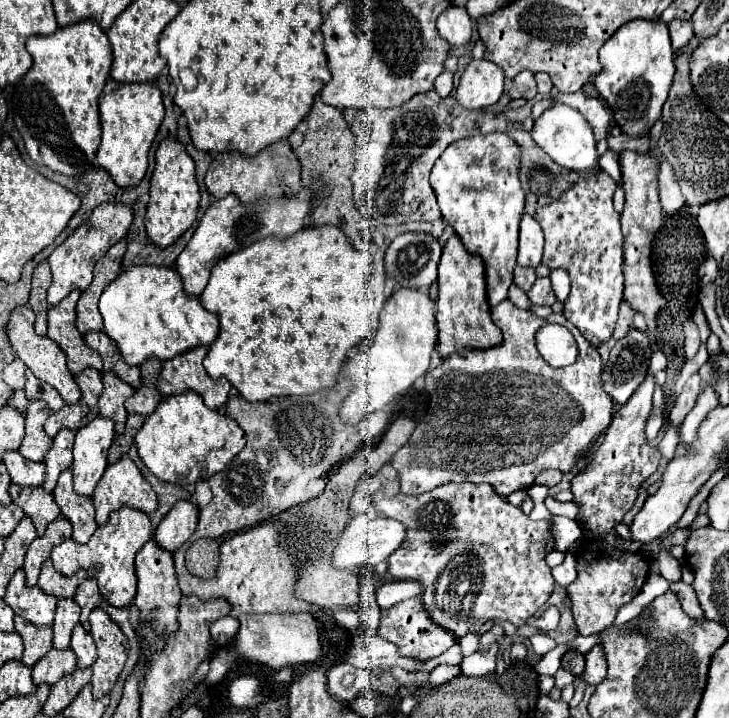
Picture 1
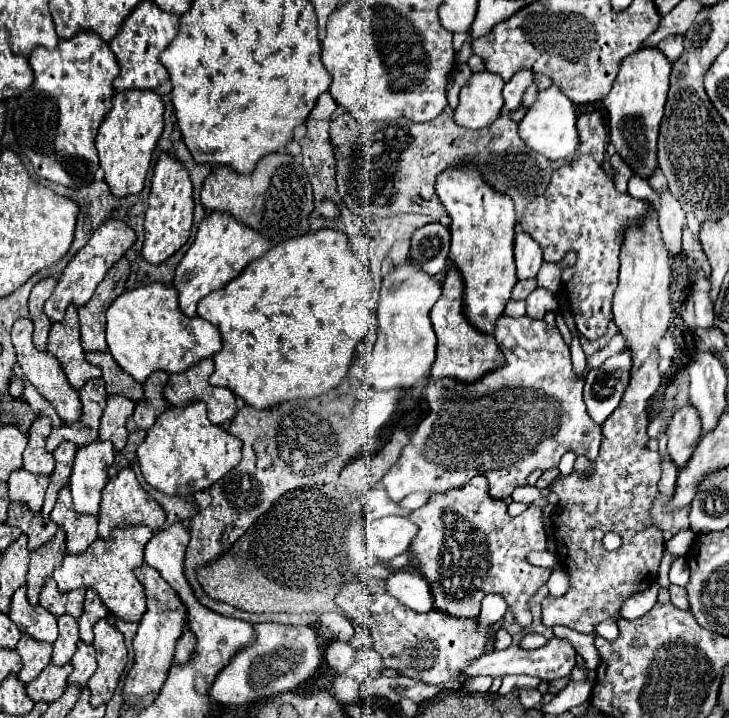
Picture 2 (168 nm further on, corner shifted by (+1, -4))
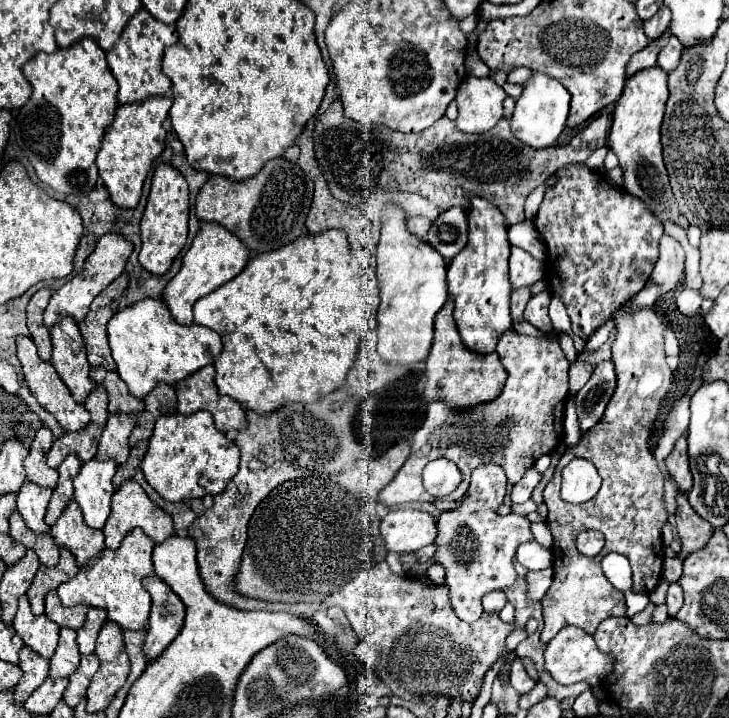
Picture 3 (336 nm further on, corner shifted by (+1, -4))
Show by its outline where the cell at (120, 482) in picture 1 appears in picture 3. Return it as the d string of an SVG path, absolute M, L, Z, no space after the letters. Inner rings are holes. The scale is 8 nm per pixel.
M130 479L130 481L124 481L124 485L122 485L122 487L114 493L114 497L112 497L112 511L110 511L110 517L108 517L108 521L106 521L104 529L102 529L104 535L106 535L106 547L108 547L108 549L120 547L124 535L128 535L134 527L140 527L150 539L154 539L156 545L160 545L160 543L166 541L170 535L174 535L172 517L170 517L166 511L158 509L158 507L148 499L148 495L144 493L144 489L142 489L134 479Z

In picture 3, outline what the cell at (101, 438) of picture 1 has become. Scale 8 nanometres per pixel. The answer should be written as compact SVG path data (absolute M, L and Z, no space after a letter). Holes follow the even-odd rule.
M88 461L82 465L74 479L74 499L84 513L84 521L92 529L102 529L110 515L110 499L114 495L112 477L116 463L112 461Z

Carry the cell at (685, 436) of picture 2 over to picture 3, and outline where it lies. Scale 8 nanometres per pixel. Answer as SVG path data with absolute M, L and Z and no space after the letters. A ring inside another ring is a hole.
M682 437L672 455L666 459L666 469L672 475L672 479L676 481L676 487L680 493L688 493L692 489L692 475L688 469L688 443L686 437Z

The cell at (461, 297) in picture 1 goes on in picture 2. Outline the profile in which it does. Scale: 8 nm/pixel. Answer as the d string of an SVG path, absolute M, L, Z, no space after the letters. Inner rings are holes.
M450 267L446 271L446 279L442 283L442 295L430 313L432 325L434 325L434 331L438 337L436 361L432 365L430 375L434 379L454 377L454 379L462 379L462 381L470 383L474 379L480 379L484 373L500 367L504 363L504 357L502 357L502 351L500 351L496 339L488 333L478 331L464 315L464 297L462 297L464 287L462 285L464 285L464 281L462 281L460 271L456 267Z

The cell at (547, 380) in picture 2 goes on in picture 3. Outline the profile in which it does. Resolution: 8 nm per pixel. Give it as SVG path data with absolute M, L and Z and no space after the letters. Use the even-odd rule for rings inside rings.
M516 331L506 333L496 349L498 355L506 355L506 387L498 399L478 405L468 411L450 411L442 401L428 403L426 421L412 437L412 455L404 467L396 473L380 495L378 503L384 507L414 503L414 501L436 501L428 495L422 485L422 469L426 463L438 457L448 457L456 465L462 465L462 483L448 495L458 499L470 485L470 473L482 461L498 459L508 475L508 483L516 485L528 467L544 453L552 453L564 435L564 405L568 395L568 361L556 341L556 337L536 339Z

